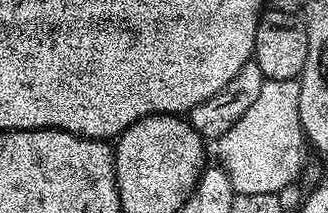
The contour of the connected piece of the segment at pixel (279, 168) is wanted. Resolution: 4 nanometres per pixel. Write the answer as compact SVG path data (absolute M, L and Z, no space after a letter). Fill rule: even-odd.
M297 79L266 80L254 104L216 140L218 164L227 173L235 195L281 193L298 175L305 147L298 115L300 88Z

